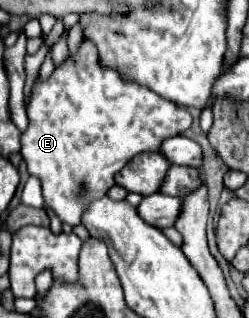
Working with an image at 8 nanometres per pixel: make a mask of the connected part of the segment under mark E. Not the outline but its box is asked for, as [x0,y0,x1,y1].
[20,42,192,226]

